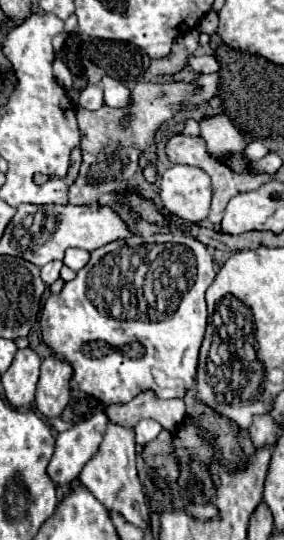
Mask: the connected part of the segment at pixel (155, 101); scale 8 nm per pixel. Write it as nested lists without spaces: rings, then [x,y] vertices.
[[[202,75],[194,83],[138,83],[132,89],[132,105],[124,109],[112,109],[102,105],[98,111],[76,109],[78,127],[82,131],[82,167],[78,179],[70,185],[70,203],[84,205],[90,201],[98,201],[106,193],[114,193],[122,189],[122,181],[126,183],[138,169],[138,155],[146,151],[154,141],[154,131],[174,117],[174,113],[184,105],[202,105],[210,101],[210,93],[216,93],[218,75]]]

